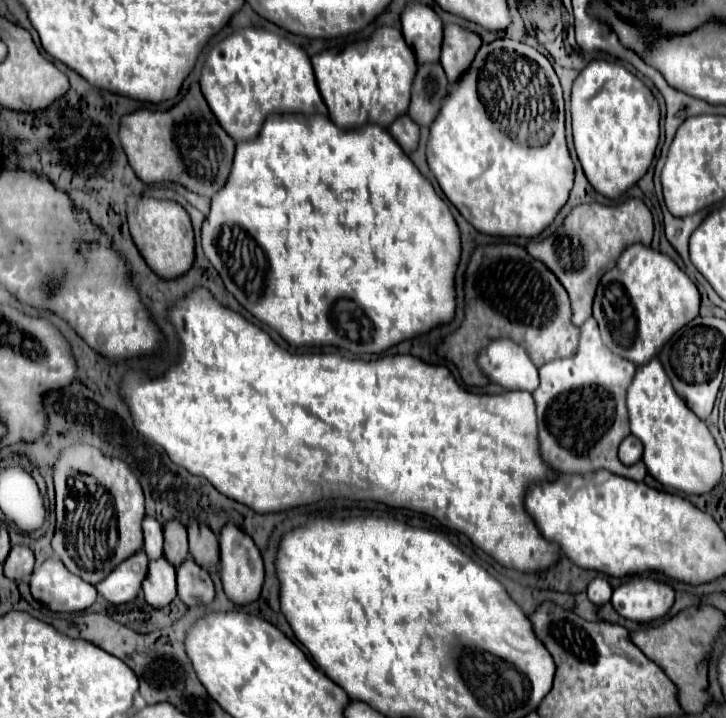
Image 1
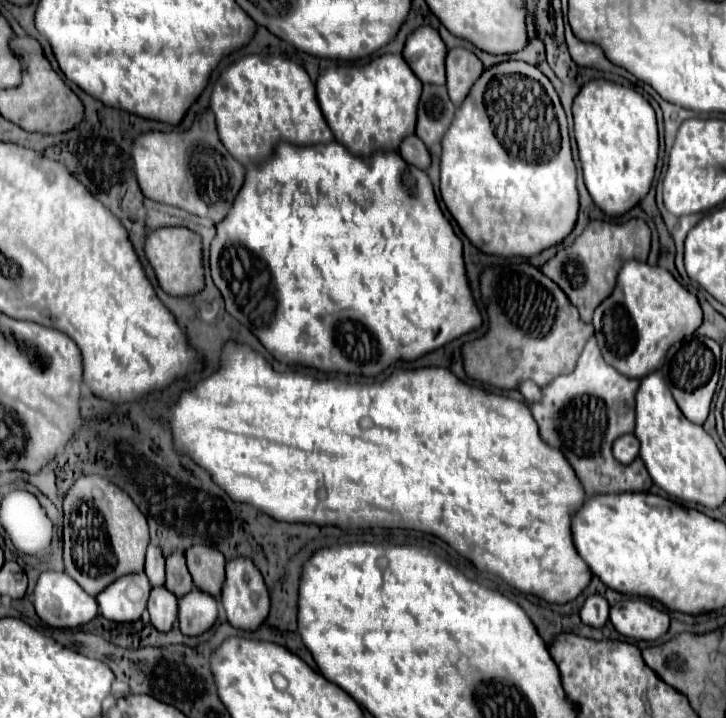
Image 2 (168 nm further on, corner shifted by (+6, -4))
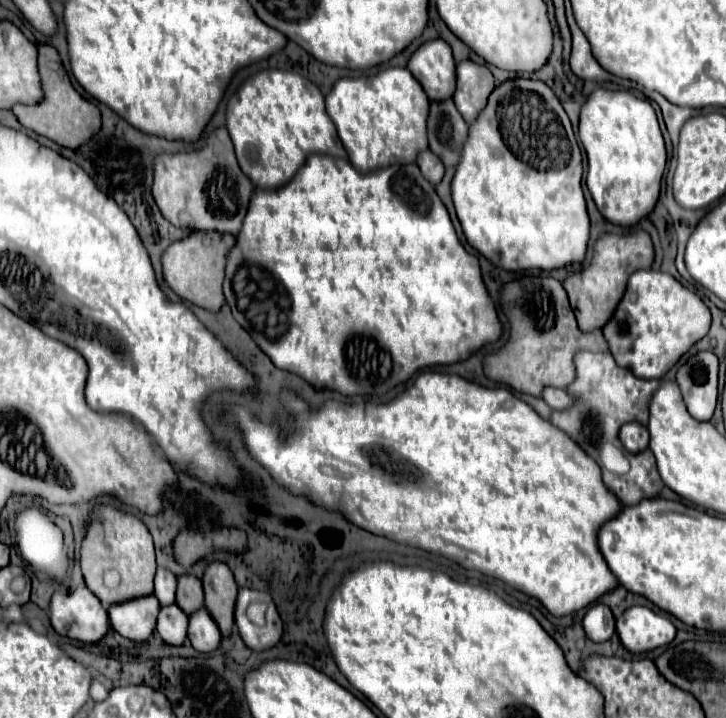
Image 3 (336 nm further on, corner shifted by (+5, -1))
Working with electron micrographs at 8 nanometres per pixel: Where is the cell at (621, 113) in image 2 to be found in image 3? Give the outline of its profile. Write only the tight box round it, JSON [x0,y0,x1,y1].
[579,87,667,225]

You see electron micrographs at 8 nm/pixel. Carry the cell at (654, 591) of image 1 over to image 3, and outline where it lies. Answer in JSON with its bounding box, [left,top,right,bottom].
[617,605,675,653]

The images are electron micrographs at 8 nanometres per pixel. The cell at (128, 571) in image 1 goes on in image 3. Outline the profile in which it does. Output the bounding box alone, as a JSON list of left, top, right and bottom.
[109,595,159,641]

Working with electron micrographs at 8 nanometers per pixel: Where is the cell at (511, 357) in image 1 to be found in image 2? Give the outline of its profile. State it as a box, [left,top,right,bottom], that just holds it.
[520,380,542,402]

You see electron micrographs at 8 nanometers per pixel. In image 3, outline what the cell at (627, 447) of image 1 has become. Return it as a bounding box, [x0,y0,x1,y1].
[619,423,649,453]

